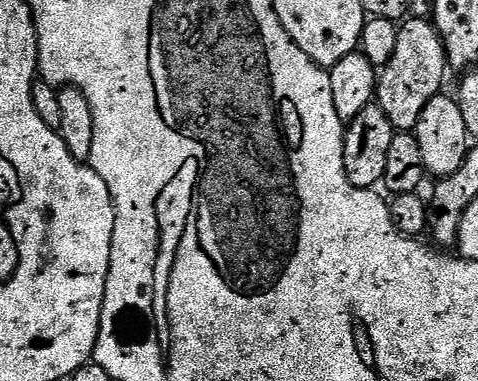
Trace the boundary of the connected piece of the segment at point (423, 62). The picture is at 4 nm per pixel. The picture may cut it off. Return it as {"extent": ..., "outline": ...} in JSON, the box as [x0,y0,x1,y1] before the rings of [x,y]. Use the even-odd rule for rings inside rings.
{"extent":[376,19,446,132],"outline":[[[407,19],[399,27],[392,58],[381,65],[376,89],[376,102],[388,114],[388,122],[392,122],[395,132],[413,132],[416,122],[420,122],[420,114],[424,114],[424,106],[443,91],[446,72],[446,47],[433,23],[429,19]]]}

